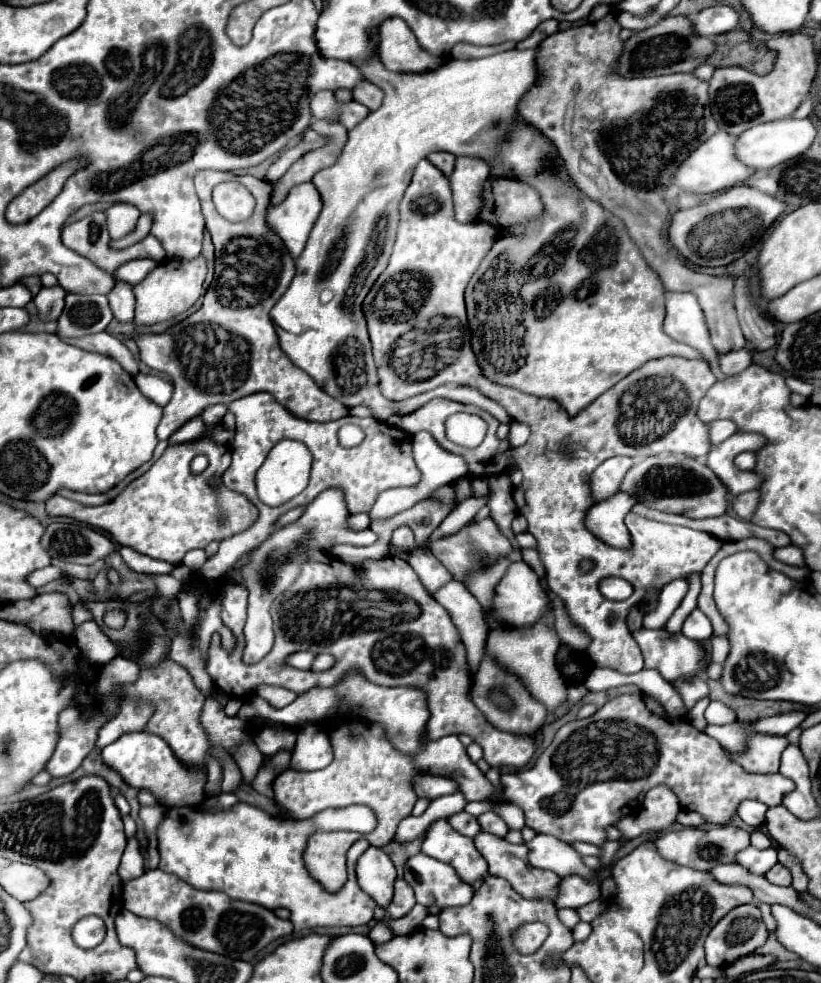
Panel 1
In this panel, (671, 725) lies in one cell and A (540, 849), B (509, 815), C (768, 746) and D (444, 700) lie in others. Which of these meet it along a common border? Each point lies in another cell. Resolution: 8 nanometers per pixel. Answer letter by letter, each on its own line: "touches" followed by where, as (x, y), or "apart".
A: touches (553, 836)
B: touches (519, 807)
C: touches (745, 768)
D: touches (514, 770)

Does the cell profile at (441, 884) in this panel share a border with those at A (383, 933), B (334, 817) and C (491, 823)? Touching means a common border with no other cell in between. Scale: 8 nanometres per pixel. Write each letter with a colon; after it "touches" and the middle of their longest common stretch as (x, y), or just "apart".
A: apart
B: apart
C: apart

